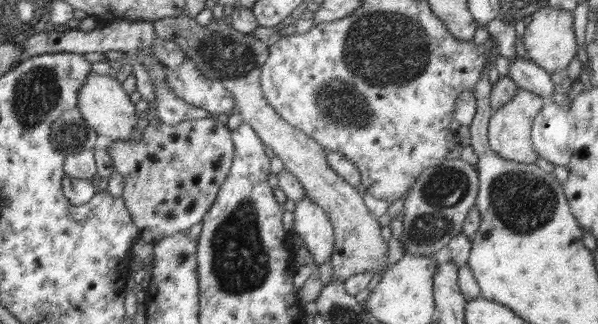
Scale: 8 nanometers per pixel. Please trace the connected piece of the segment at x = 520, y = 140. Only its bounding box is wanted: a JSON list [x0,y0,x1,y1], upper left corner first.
[488,88,546,165]

